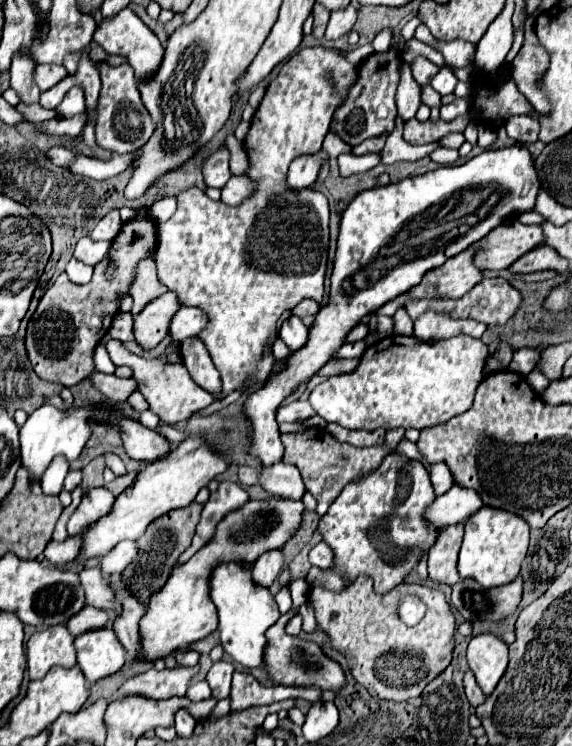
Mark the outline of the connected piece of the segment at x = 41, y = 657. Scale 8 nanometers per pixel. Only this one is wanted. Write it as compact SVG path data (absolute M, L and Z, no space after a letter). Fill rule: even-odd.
M45 628L27 640L27 672L31 680L45 676L53 666L75 664L75 636L65 628Z

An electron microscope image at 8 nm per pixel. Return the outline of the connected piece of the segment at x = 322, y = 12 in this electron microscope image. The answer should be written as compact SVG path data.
M315 2L315 6L313 6L313 36L317 40L323 38L327 22L329 22L329 10L325 6L321 6L319 2Z

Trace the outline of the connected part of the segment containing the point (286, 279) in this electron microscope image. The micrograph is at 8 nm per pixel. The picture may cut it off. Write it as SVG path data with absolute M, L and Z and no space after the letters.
M313 46L295 54L269 84L259 108L253 114L243 148L249 160L245 174L255 182L255 190L239 206L213 202L201 190L187 190L177 196L177 212L159 224L157 270L159 280L177 294L181 306L201 308L209 322L197 334L205 344L215 368L221 374L223 394L227 396L241 386L255 370L257 384L265 382L275 362L273 356L261 356L265 342L275 334L275 324L285 310L295 308L301 300L311 298L321 306L325 294L325 270L329 250L329 206L327 198L313 190L293 190L285 186L285 174L293 158L303 152L319 152L335 110L345 102L349 88L357 80L357 66L349 64L339 50Z

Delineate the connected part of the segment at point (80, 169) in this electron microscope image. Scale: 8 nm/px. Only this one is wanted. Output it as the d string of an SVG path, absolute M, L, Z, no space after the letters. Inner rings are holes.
M77 154L75 160L71 162L69 172L73 174L83 174L87 178L95 178L95 180L105 180L111 176L117 176L119 172L127 170L135 160L135 154L113 154L109 160L95 160L95 158L87 158L83 154Z

